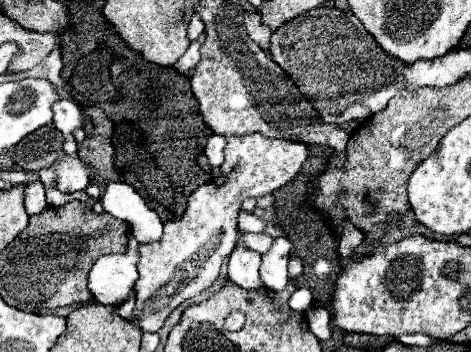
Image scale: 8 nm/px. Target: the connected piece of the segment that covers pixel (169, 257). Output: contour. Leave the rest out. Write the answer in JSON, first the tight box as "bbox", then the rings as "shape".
{"bbox":[135,134,307,332],"shape":[[[247,134],[247,136],[229,136],[225,146],[225,162],[221,166],[223,180],[221,182],[209,182],[205,186],[199,186],[187,202],[187,210],[181,220],[167,222],[165,232],[161,240],[151,244],[139,244],[139,280],[135,284],[135,324],[141,332],[157,332],[167,316],[185,300],[191,300],[205,290],[213,286],[217,276],[221,274],[223,262],[229,258],[229,254],[235,248],[237,242],[237,214],[241,208],[241,202],[249,196],[259,198],[265,194],[271,194],[285,186],[303,166],[307,160],[307,146],[301,142],[289,142],[289,140],[275,140],[265,138],[259,134]]]}

